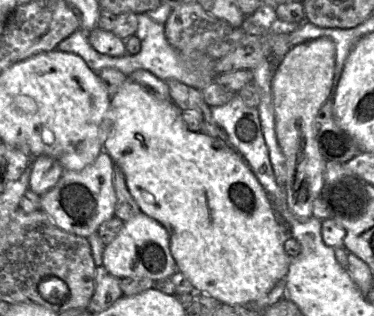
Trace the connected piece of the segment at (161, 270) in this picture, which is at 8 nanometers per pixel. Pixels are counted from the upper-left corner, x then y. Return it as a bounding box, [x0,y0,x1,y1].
[102,212,177,281]

